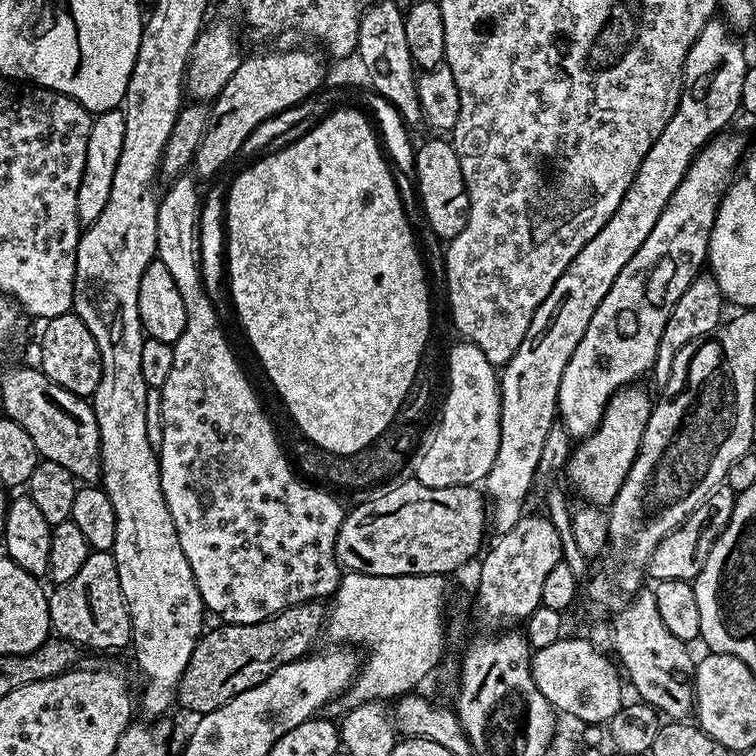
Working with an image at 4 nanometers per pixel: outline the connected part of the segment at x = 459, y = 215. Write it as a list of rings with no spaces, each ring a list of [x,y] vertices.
[[[436,139],[440,140],[428,140],[415,149],[416,176],[420,180],[420,204],[424,207],[424,216],[433,234],[447,242],[462,234],[468,222],[468,191],[456,149],[447,139]]]

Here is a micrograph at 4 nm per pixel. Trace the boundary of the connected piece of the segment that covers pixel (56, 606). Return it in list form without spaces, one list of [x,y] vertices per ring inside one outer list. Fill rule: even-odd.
[[[89,551],[82,570],[70,582],[55,585],[49,595],[52,632],[84,648],[125,648],[132,642],[132,623],[118,582],[118,566],[111,552]],[[56,591],[56,593],[54,592]]]

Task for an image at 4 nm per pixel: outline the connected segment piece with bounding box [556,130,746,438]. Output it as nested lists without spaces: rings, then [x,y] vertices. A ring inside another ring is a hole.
[[[725,130],[713,136],[693,158],[682,182],[678,182],[678,190],[670,194],[666,210],[662,210],[658,222],[654,222],[654,230],[646,234],[646,242],[638,246],[634,258],[622,266],[622,274],[614,278],[614,286],[610,286],[598,310],[594,310],[594,318],[590,318],[590,326],[586,326],[582,342],[578,342],[574,354],[570,354],[570,362],[566,370],[562,370],[562,386],[558,386],[556,406],[559,419],[573,438],[590,435],[598,426],[613,394],[619,388],[627,388],[629,384],[639,381],[639,376],[651,369],[658,354],[662,330],[666,330],[666,318],[670,318],[670,310],[674,310],[674,302],[678,302],[678,298],[682,298],[682,290],[686,290],[686,286],[690,286],[690,282],[701,275],[708,258],[708,243],[716,221],[716,212],[720,208],[720,199],[728,191],[728,185],[737,175],[746,156],[743,138],[732,131]]]

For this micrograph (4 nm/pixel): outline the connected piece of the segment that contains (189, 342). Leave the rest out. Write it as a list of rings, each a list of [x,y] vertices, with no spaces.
[[[191,175],[179,176],[167,185],[168,193],[159,197],[160,213],[158,214],[158,238],[156,239],[156,254],[170,270],[174,278],[174,286],[178,286],[178,294],[182,294],[182,306],[186,306],[186,330],[182,330],[182,338],[172,345],[174,350],[174,367],[166,378],[160,390],[161,394],[161,430],[162,440],[158,447],[158,459],[160,461],[160,485],[162,494],[166,498],[166,506],[170,510],[170,518],[174,518],[174,530],[178,530],[178,542],[182,542],[182,554],[186,554],[186,562],[190,562],[190,570],[194,570],[194,582],[198,586],[198,594],[202,594],[202,602],[209,613],[218,615],[225,624],[253,624],[262,622],[290,606],[305,604],[311,600],[320,602],[328,596],[335,597],[336,588],[340,584],[342,565],[336,558],[336,543],[338,542],[338,530],[342,526],[346,515],[343,508],[334,497],[323,487],[309,482],[298,475],[293,461],[284,453],[252,384],[248,381],[246,373],[240,369],[224,332],[220,329],[220,316],[204,289],[204,276],[200,273],[200,192],[196,189],[197,181]]]

